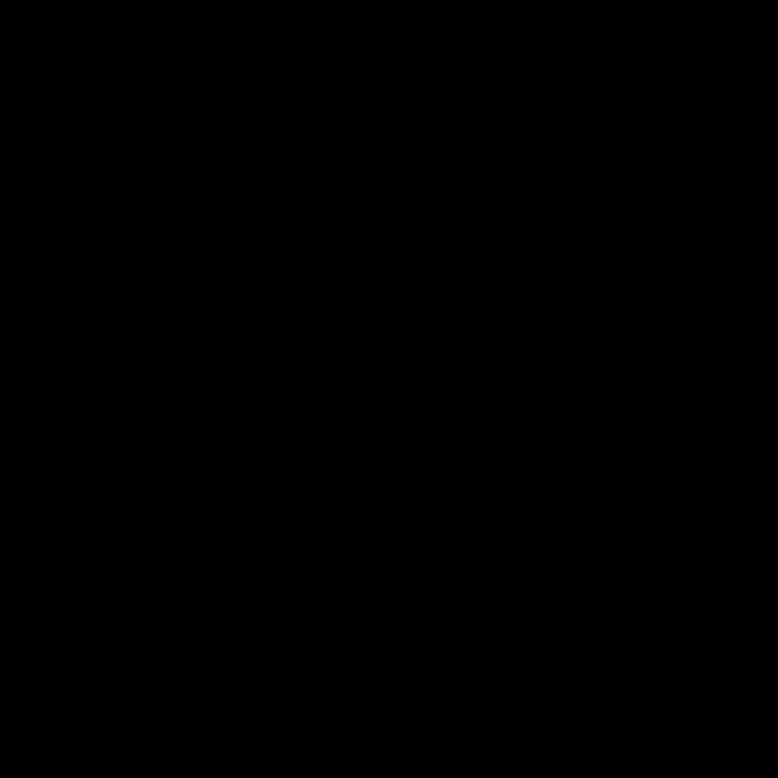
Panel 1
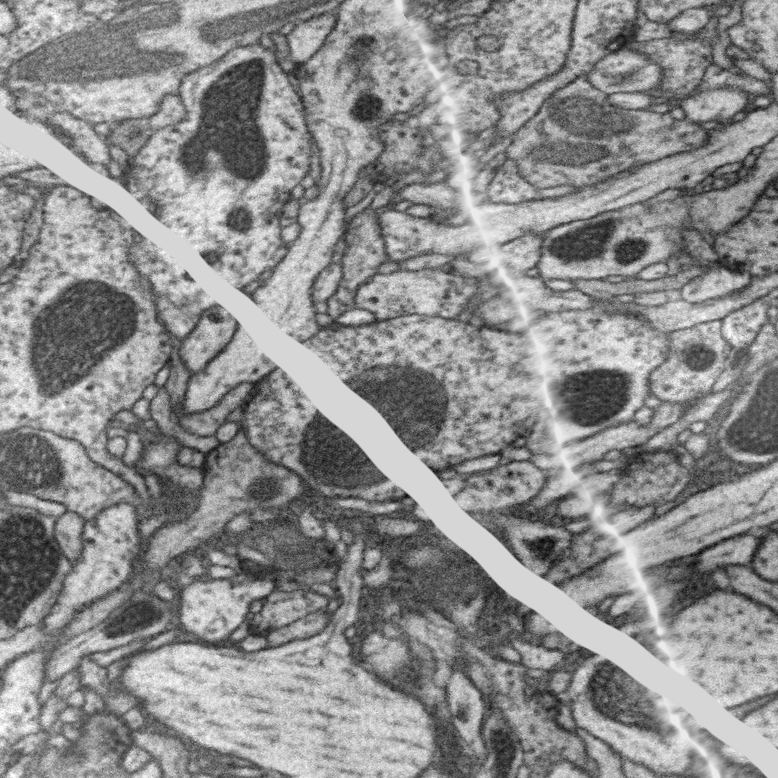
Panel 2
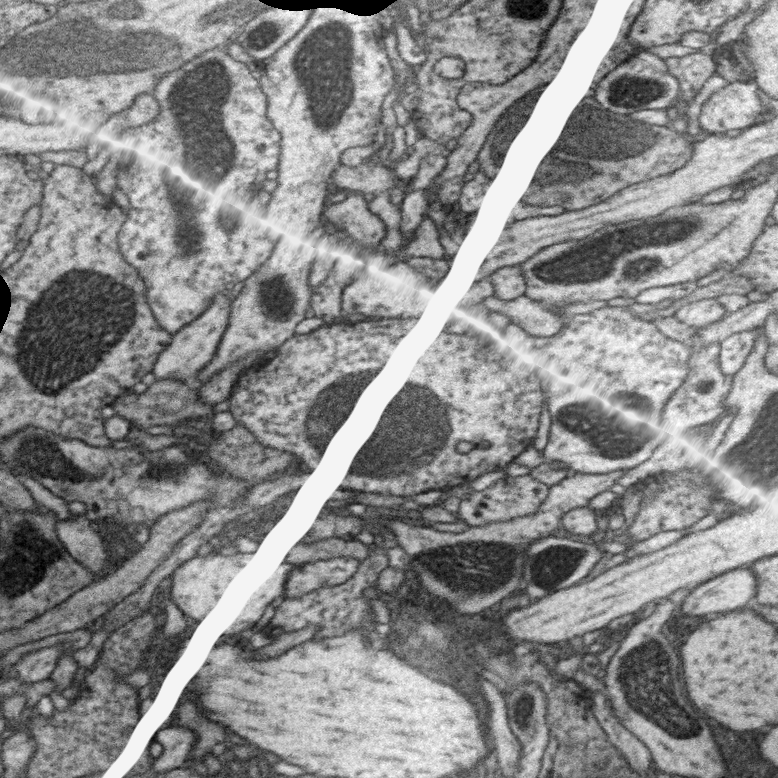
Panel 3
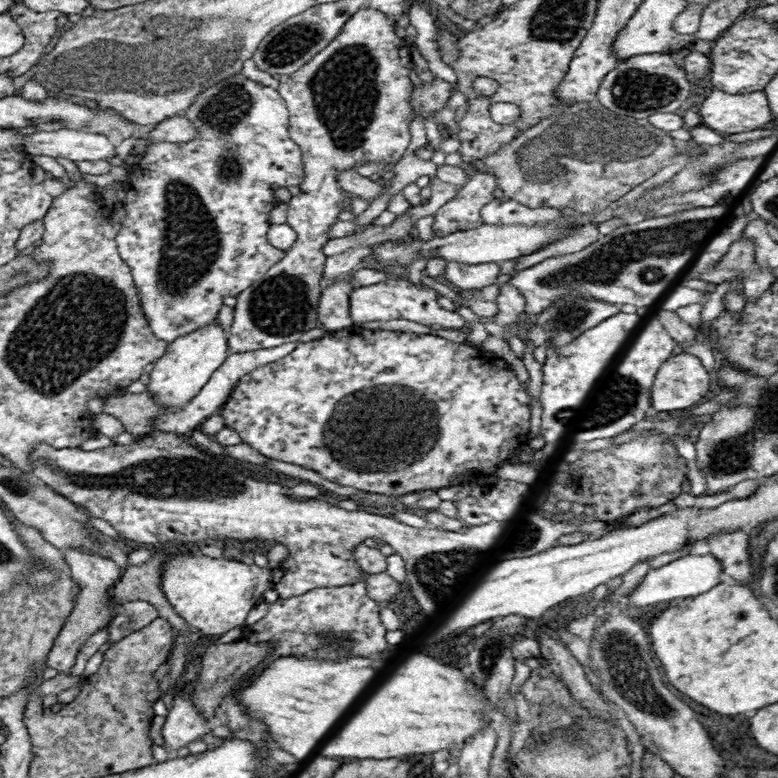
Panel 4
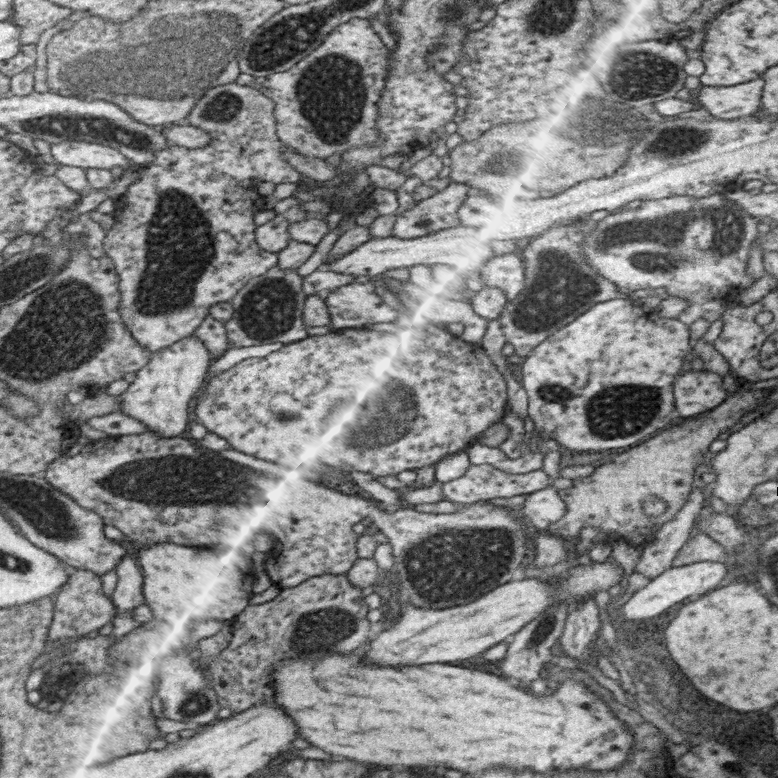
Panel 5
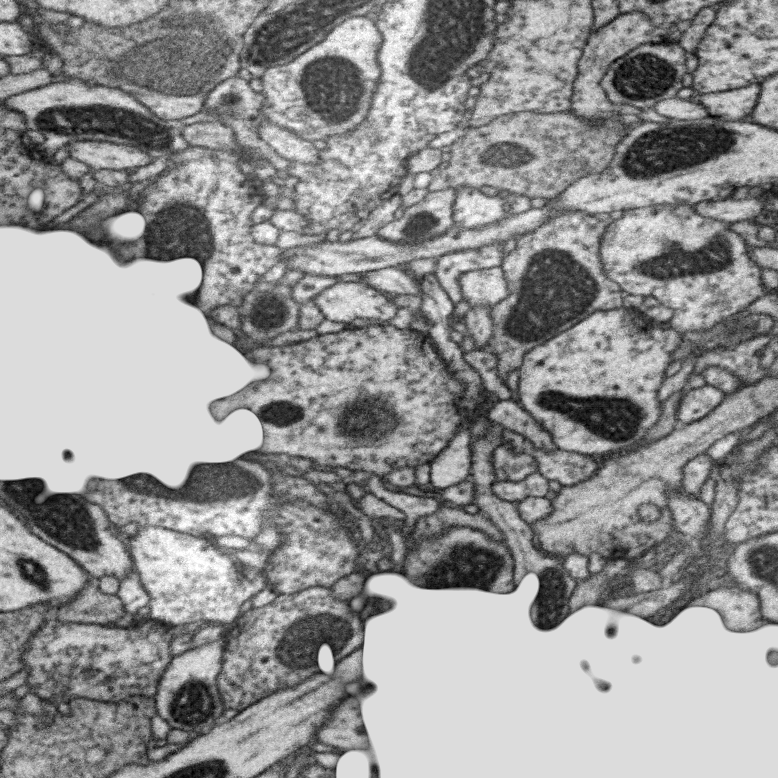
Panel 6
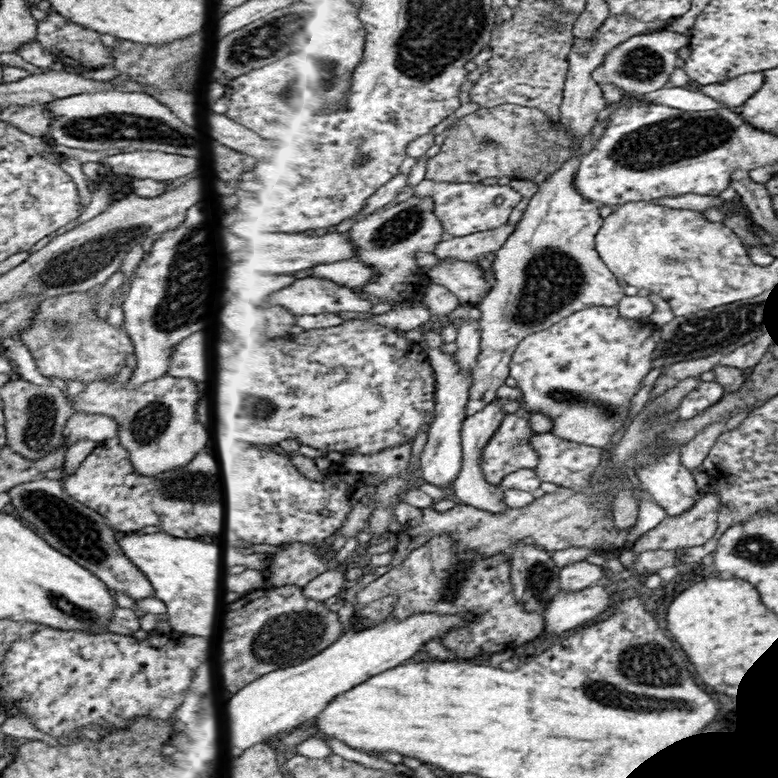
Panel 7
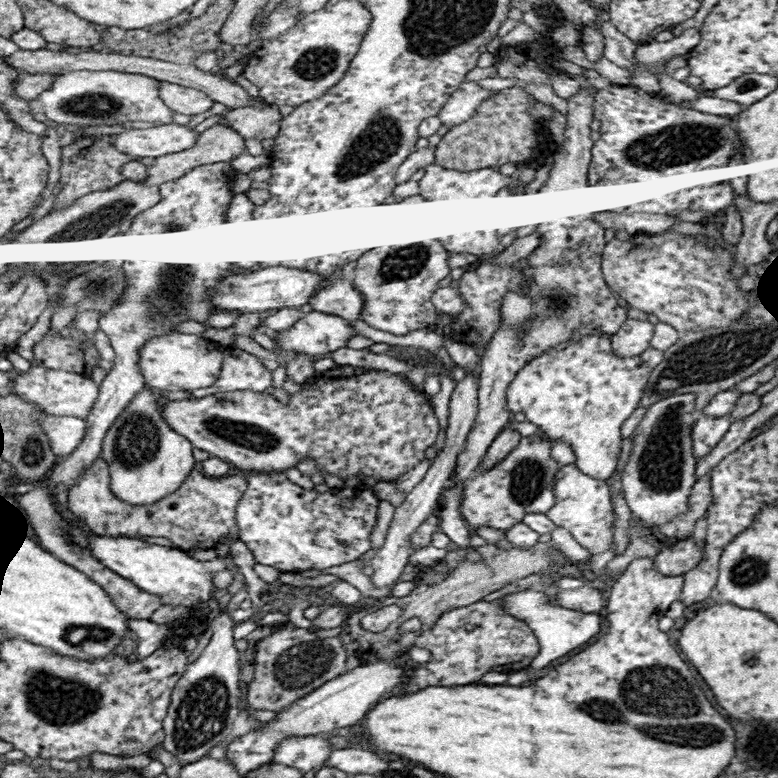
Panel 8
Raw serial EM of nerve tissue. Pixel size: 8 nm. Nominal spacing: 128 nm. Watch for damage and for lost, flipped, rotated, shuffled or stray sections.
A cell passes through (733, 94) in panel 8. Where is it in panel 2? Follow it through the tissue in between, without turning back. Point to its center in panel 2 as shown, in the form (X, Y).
(717, 105)

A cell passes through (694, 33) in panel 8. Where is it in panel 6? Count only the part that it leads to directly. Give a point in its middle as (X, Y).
(653, 73)

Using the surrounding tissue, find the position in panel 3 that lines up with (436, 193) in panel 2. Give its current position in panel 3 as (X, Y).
(405, 184)

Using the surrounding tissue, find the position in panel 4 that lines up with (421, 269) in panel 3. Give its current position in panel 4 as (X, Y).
(450, 288)

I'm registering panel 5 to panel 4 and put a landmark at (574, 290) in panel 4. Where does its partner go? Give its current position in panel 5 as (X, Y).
(563, 273)

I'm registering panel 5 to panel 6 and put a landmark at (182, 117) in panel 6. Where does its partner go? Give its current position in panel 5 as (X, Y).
(178, 122)

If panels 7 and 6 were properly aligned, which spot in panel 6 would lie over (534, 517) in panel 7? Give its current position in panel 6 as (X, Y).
(541, 525)

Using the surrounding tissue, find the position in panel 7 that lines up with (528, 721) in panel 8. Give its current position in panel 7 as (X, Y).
(517, 701)

